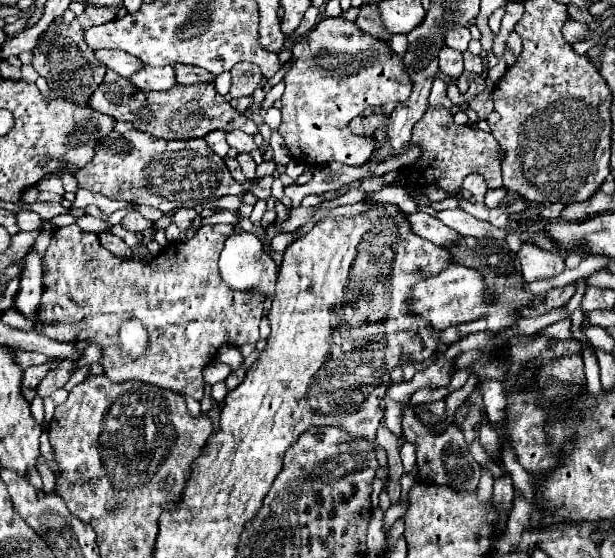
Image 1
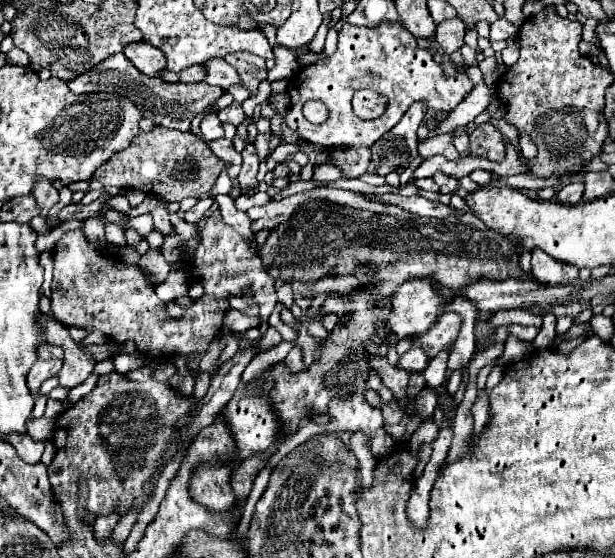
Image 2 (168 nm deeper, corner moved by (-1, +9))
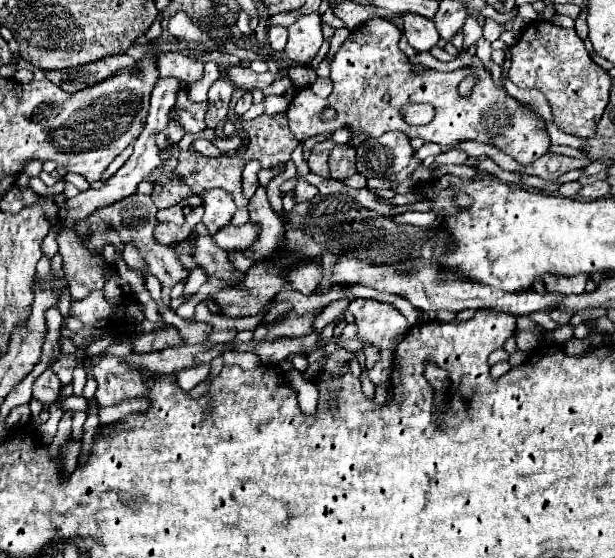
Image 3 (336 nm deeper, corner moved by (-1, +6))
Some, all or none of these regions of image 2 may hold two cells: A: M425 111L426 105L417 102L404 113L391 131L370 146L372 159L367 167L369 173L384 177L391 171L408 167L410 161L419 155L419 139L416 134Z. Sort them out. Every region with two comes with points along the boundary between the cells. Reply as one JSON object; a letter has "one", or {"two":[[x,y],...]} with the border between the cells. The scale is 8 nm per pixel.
{"A":"one"}

